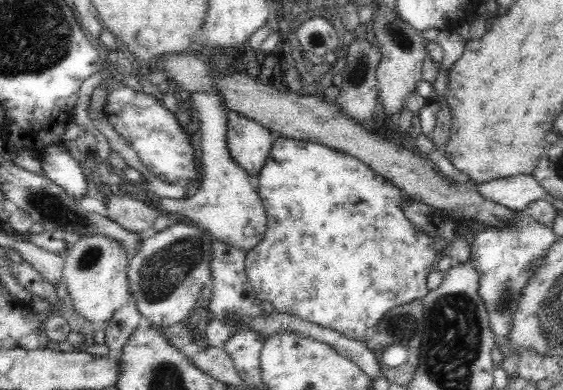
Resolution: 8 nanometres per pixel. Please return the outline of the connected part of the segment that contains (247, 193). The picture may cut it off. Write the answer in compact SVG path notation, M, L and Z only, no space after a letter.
M213 90L193 93L191 102L190 109L196 111L201 133L201 180L197 191L187 201L163 198L161 205L165 211L169 211L165 214L171 219L183 218L199 224L209 230L215 239L249 251L263 237L264 229L267 229L267 216L258 191L249 182L250 175L235 162L227 146L227 113L230 109L225 106L221 94Z

